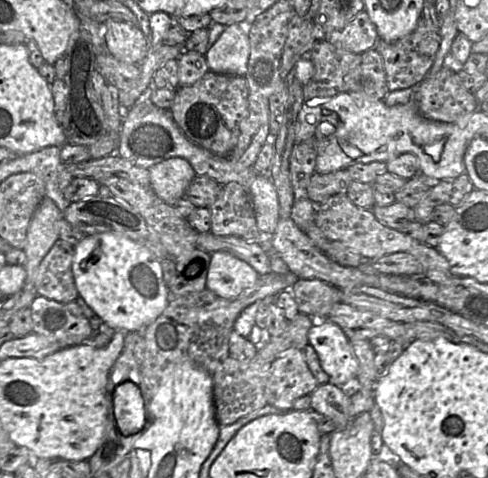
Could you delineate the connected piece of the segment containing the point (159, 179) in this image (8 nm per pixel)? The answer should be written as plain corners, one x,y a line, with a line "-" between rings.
179,156
168,158
148,168
150,187
167,204
175,205
196,176
190,163

